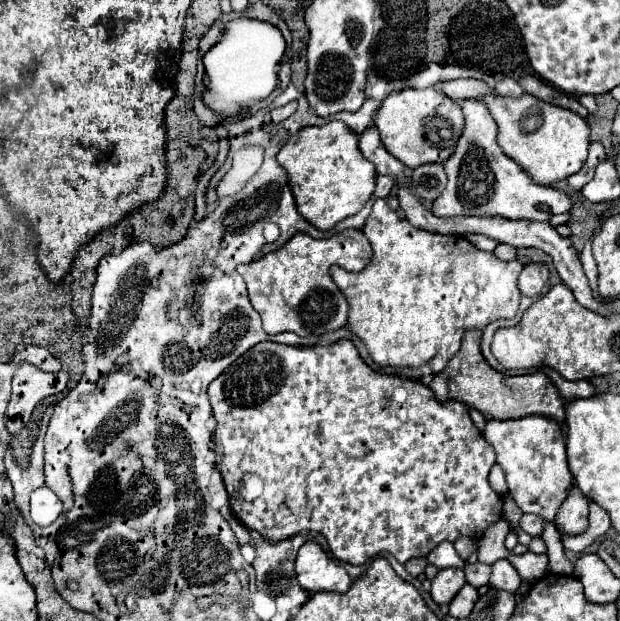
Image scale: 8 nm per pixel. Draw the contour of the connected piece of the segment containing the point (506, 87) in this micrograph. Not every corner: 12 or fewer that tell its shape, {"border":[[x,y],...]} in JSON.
{"border":[[503,78],[495,90],[501,96],[519,98],[525,94],[515,78]]}

